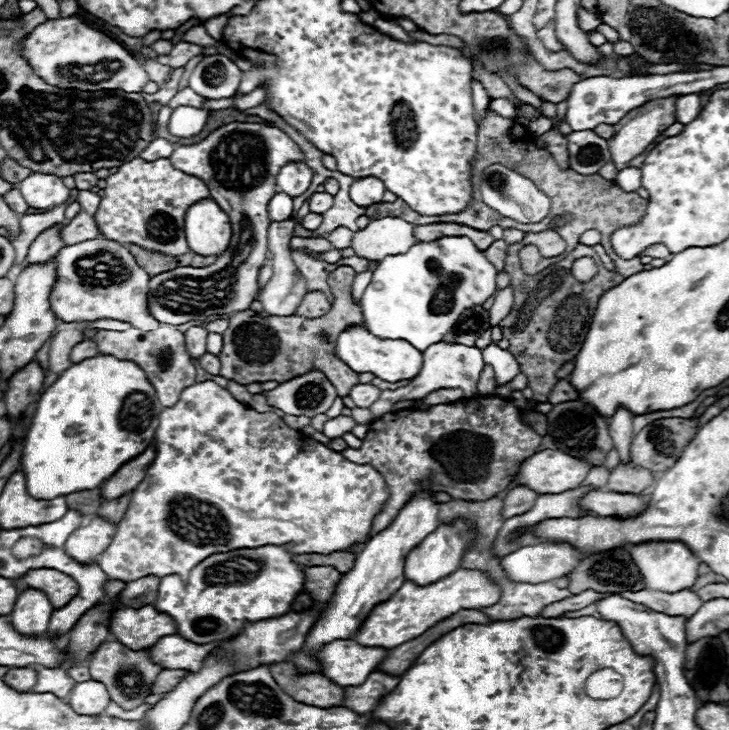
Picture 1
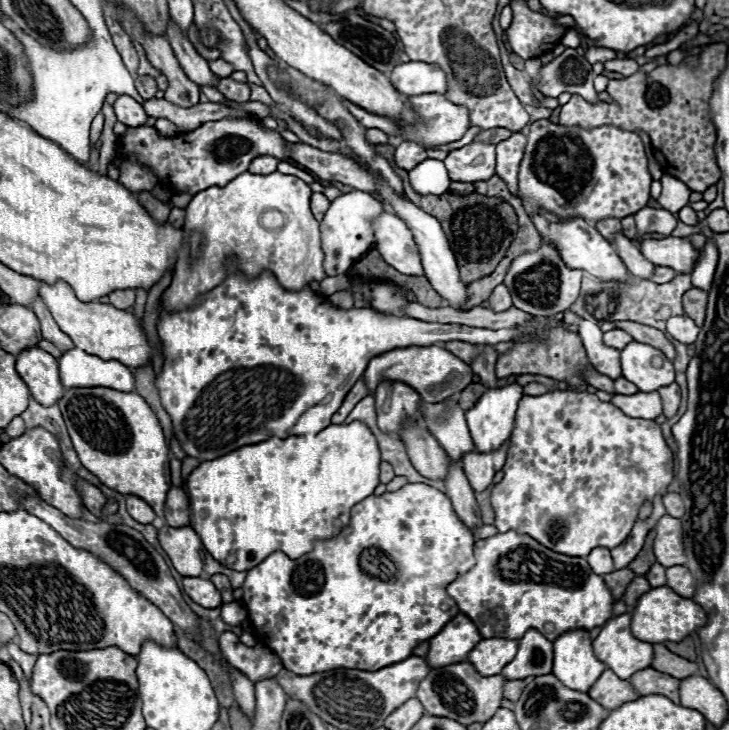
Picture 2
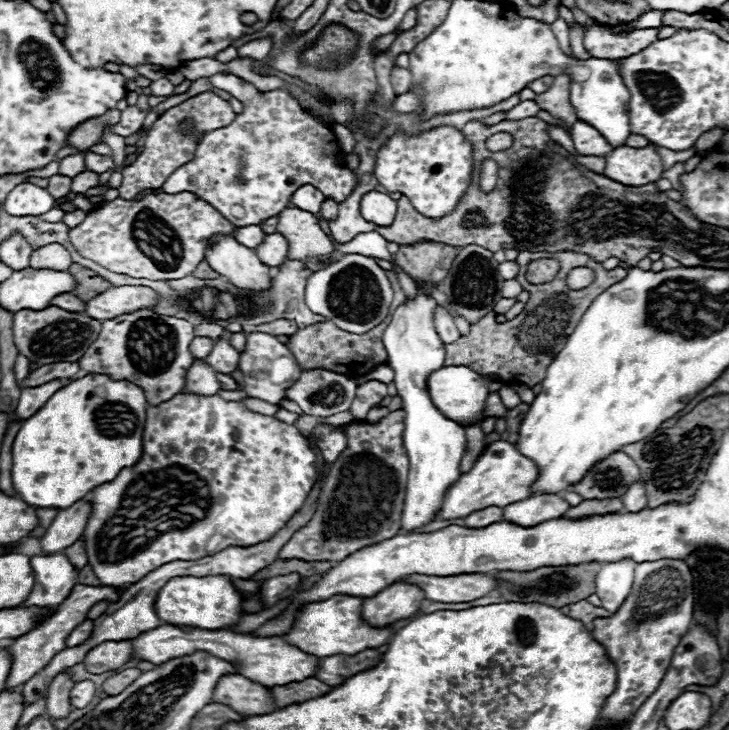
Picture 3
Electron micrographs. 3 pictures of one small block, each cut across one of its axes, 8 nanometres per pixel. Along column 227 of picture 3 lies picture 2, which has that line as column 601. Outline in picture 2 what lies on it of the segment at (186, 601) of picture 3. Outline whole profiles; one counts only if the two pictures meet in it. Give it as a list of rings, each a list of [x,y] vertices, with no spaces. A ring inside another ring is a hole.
[[[506,532],[506,534],[496,534],[484,540],[476,540],[474,544],[474,554],[476,554],[476,566],[456,578],[446,590],[448,594],[456,600],[458,608],[478,626],[480,634],[484,638],[508,638],[508,640],[518,640],[526,634],[526,630],[534,628],[538,632],[542,632],[548,640],[556,640],[558,636],[562,636],[564,632],[570,630],[592,630],[598,626],[604,626],[610,618],[614,618],[612,606],[614,606],[614,596],[608,590],[608,586],[604,584],[604,580],[600,576],[596,576],[588,562],[584,558],[572,558],[572,556],[564,556],[558,552],[552,552],[548,548],[544,548],[542,544],[536,544],[536,540],[532,540],[530,536],[518,536],[516,532]],[[516,550],[526,550],[526,554],[538,554],[538,562],[534,566],[538,566],[538,580],[506,580],[500,576],[498,570],[498,562],[502,556],[512,554]]]

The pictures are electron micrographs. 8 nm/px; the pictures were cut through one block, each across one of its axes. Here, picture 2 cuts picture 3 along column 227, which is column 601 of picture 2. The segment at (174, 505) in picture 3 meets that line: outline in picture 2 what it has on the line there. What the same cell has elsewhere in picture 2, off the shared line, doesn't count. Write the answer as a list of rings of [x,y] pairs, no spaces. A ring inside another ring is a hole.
[[[552,390],[546,392],[542,396],[522,396],[518,402],[518,410],[516,410],[516,428],[510,436],[510,446],[508,446],[508,454],[506,454],[506,464],[504,464],[504,478],[494,484],[492,488],[492,508],[496,512],[496,522],[494,526],[498,528],[498,532],[518,532],[518,534],[528,534],[530,538],[534,538],[536,542],[540,542],[542,546],[560,552],[564,556],[572,556],[572,558],[586,558],[594,548],[602,546],[602,548],[616,548],[620,546],[634,522],[638,520],[638,512],[634,512],[648,500],[652,502],[652,498],[656,496],[664,496],[668,484],[674,478],[674,454],[668,448],[660,426],[654,420],[640,420],[640,418],[628,418],[626,414],[622,414],[614,404],[610,402],[602,402],[596,394],[590,392],[576,392],[576,390]]]

